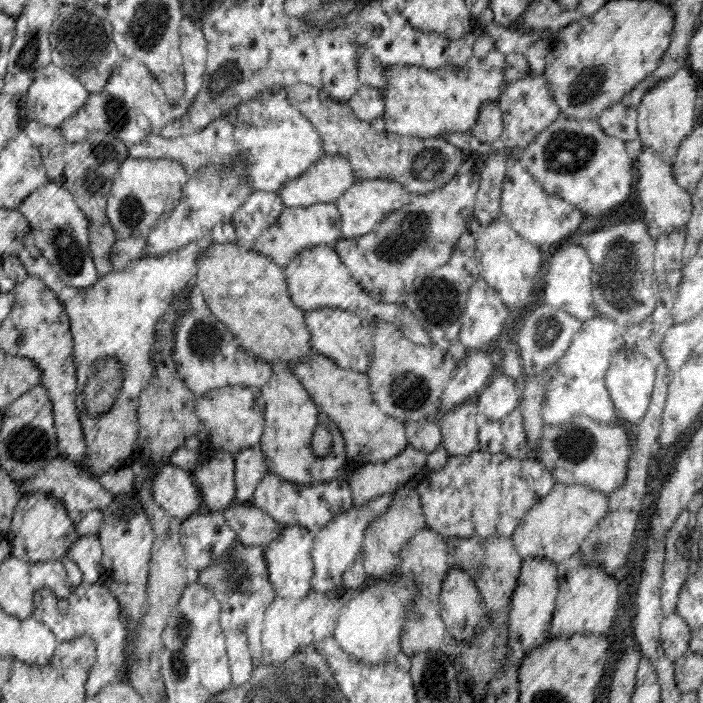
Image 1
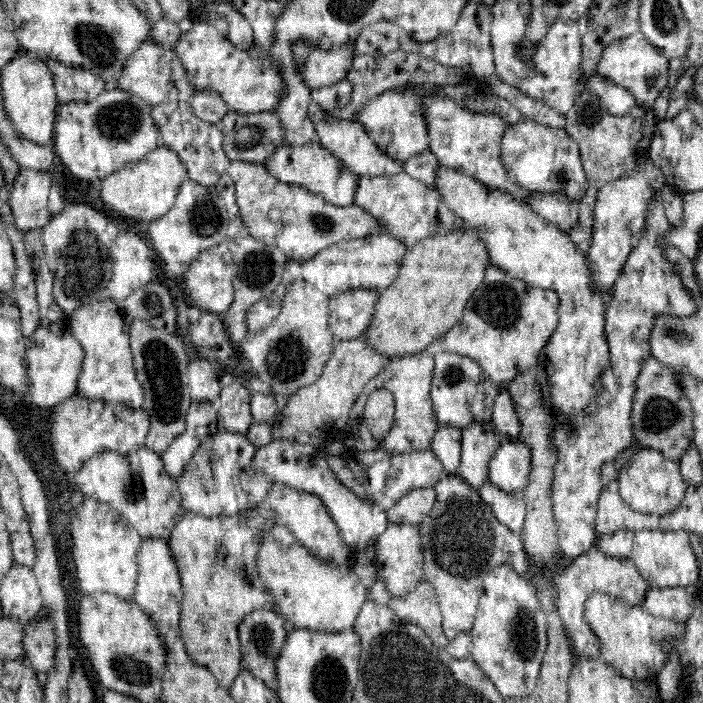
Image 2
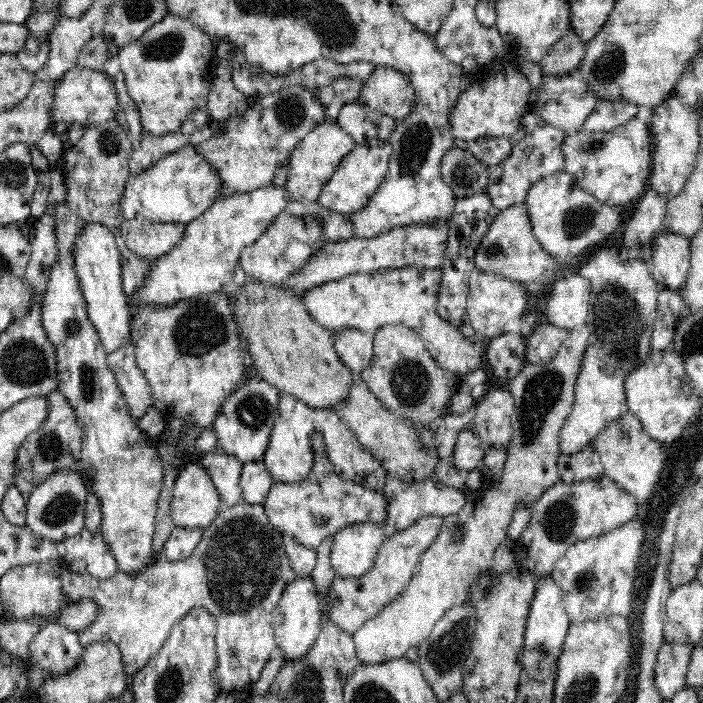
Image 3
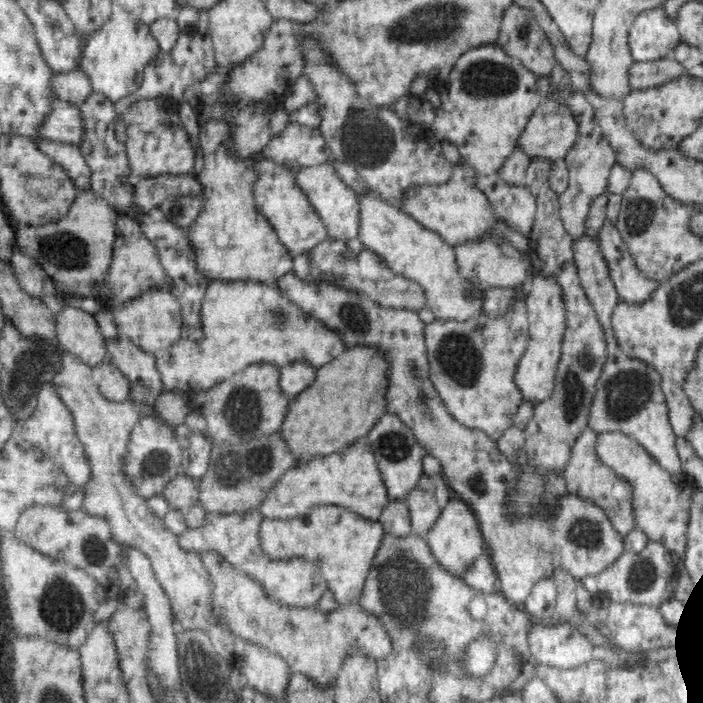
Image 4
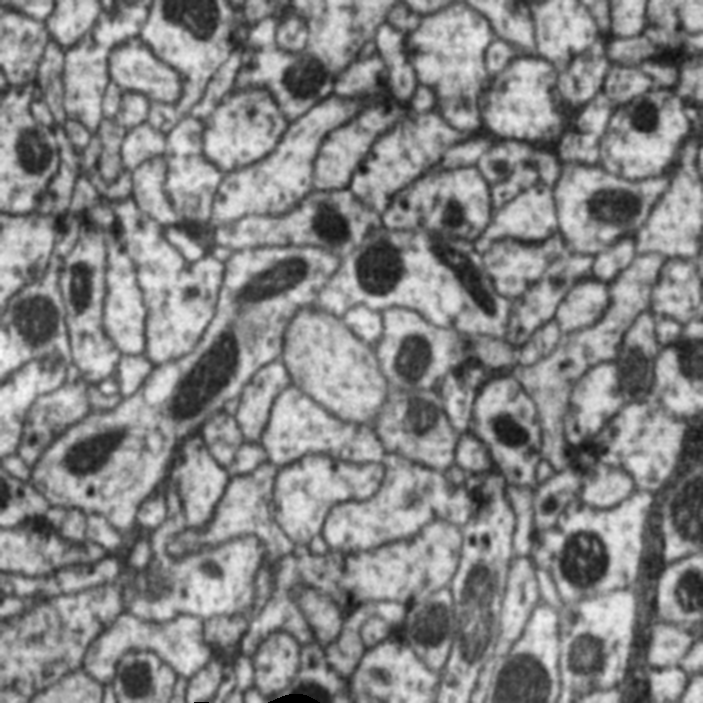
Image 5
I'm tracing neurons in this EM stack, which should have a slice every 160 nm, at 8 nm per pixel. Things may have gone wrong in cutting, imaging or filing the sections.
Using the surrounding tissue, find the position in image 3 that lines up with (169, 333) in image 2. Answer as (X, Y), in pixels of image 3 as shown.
(530, 363)

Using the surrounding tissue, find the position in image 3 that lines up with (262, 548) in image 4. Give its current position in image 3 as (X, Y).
(390, 518)

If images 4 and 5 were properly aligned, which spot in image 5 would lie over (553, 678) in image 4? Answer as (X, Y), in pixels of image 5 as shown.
(84, 606)

